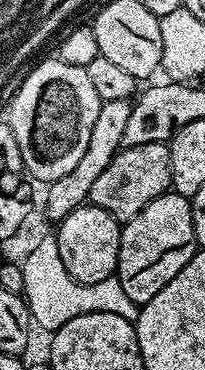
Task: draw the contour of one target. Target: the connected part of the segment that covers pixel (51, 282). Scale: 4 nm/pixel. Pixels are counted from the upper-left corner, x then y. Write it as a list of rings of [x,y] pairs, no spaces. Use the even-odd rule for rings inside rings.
[[[50,234],[42,243],[22,262],[23,295],[29,305],[31,320],[34,325],[42,324],[49,334],[62,328],[71,318],[81,312],[106,312],[119,314],[119,318],[136,321],[139,305],[127,298],[123,286],[117,281],[116,275],[103,278],[103,282],[94,284],[80,284],[75,278],[67,274],[63,266],[63,258],[59,258],[59,246],[56,235]]]

